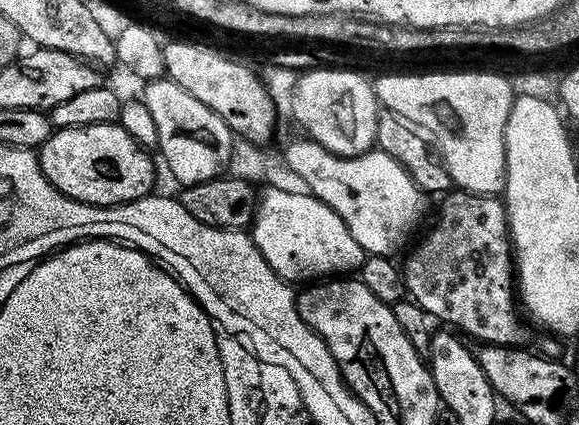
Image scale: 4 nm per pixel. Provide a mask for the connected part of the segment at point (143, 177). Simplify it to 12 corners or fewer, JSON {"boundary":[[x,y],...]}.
{"boundary":[[117,122],[54,129],[54,188],[89,206],[150,197],[150,151]]}

